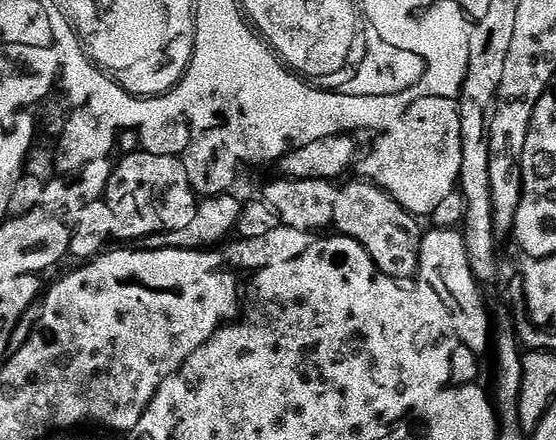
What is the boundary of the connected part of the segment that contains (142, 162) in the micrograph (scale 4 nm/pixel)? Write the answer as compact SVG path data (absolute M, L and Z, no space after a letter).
M157 154L150 157L129 157L125 165L112 166L104 191L104 204L115 215L115 233L131 242L137 237L177 231L190 225L198 207L199 197L194 183L181 173L182 158Z

